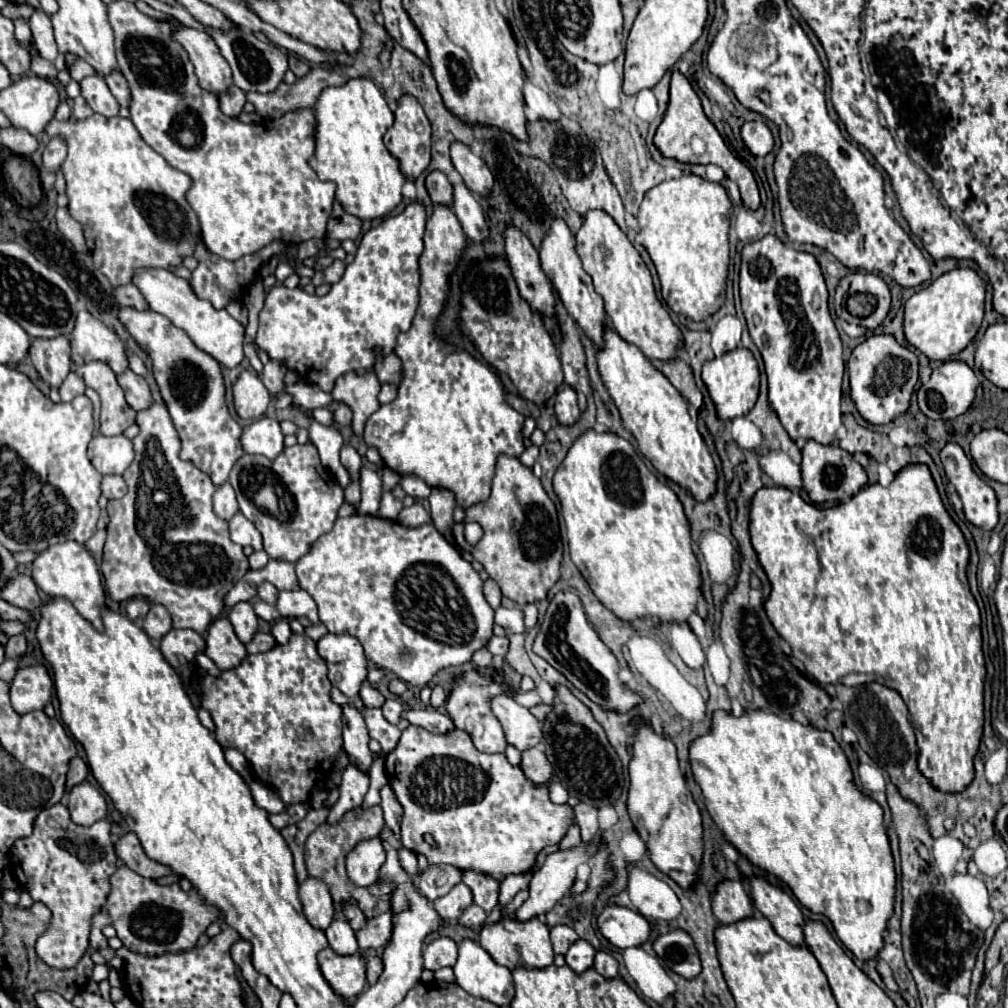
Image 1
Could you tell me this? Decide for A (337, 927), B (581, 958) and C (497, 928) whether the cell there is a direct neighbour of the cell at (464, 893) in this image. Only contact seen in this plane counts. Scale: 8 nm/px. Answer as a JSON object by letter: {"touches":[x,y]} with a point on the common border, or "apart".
{"A":"apart","B":"apart","C":"apart"}

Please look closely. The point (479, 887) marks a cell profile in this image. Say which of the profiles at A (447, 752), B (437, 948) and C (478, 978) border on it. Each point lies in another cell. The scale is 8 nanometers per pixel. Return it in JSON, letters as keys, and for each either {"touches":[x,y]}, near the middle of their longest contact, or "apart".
{"A":{"touches":[483,873]},"B":"apart","C":"apart"}

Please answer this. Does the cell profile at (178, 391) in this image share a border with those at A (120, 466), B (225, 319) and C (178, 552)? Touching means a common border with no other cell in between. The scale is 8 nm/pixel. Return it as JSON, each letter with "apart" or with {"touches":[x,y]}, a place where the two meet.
{"A":"apart","B":{"touches":[187,335]},"C":{"touches":[180,449]}}

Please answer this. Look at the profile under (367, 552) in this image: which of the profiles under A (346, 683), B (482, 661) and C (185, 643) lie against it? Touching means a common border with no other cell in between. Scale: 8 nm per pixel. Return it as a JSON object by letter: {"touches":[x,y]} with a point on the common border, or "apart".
{"A":{"touches":[356,639]},"B":{"touches":[475,651]},"C":"apart"}

